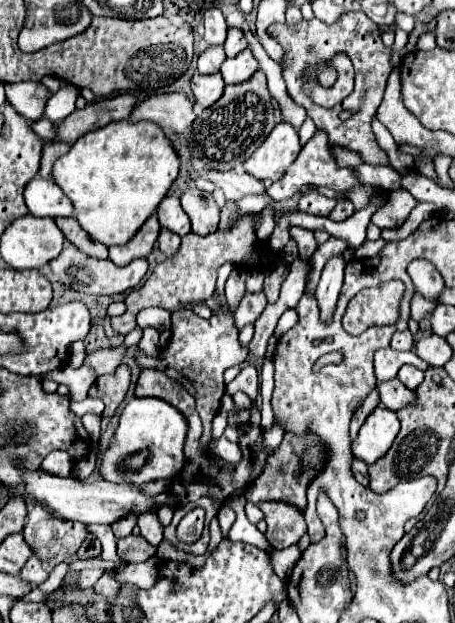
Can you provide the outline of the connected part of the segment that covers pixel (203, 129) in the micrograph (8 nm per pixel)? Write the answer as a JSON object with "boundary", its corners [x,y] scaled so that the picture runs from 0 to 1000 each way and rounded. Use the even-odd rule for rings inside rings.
{"boundary":[[[565,111],[547,130],[499,136],[486,159],[446,175],[446,181],[433,188],[420,207],[424,249],[459,271],[516,271],[516,265],[538,262],[552,252],[556,239],[565,239],[565,233],[582,226],[582,220],[600,210],[609,197],[618,197],[613,165],[596,156],[587,143],[582,117]]]}

